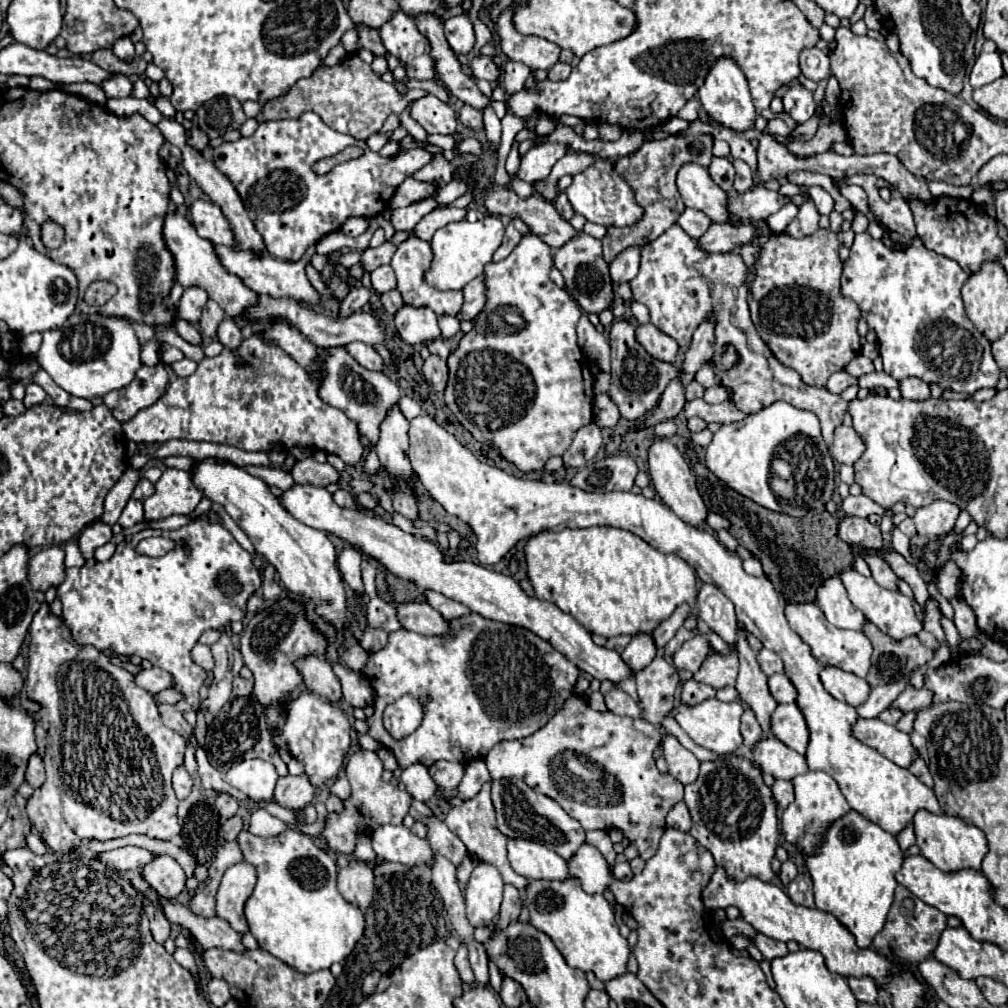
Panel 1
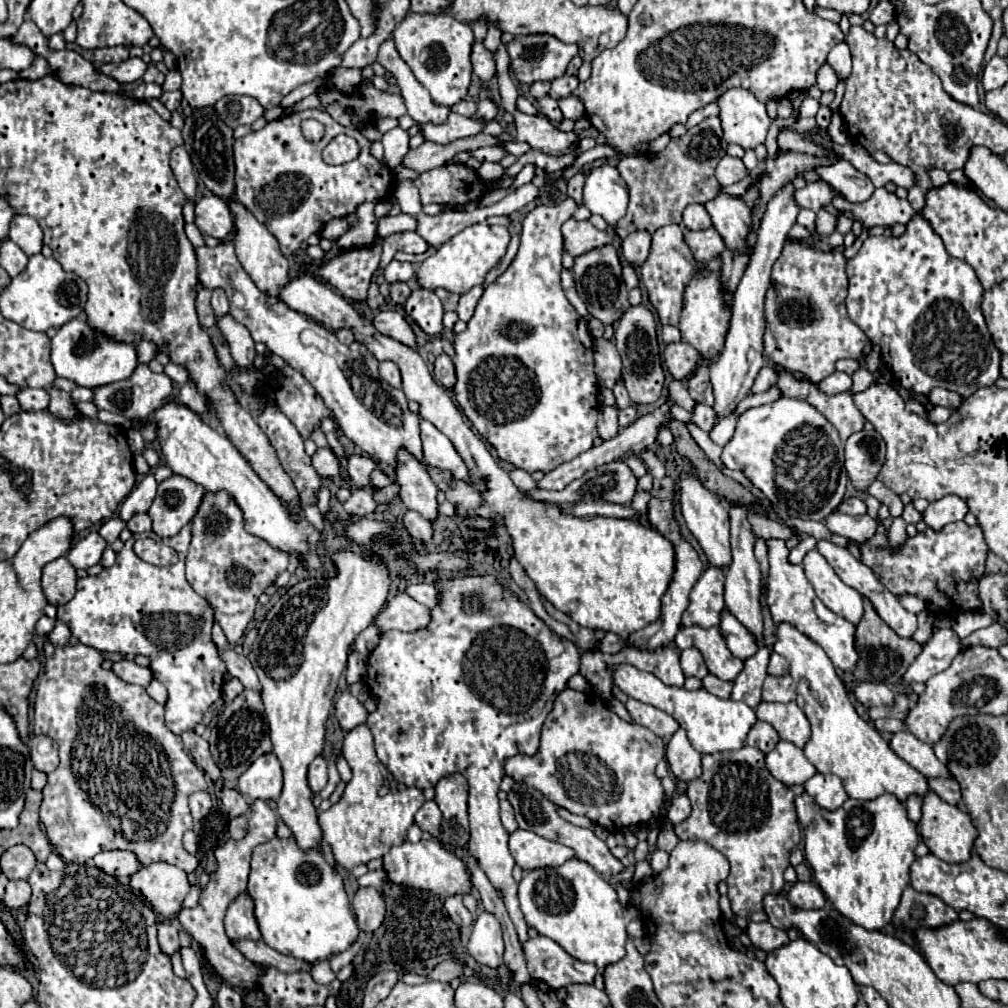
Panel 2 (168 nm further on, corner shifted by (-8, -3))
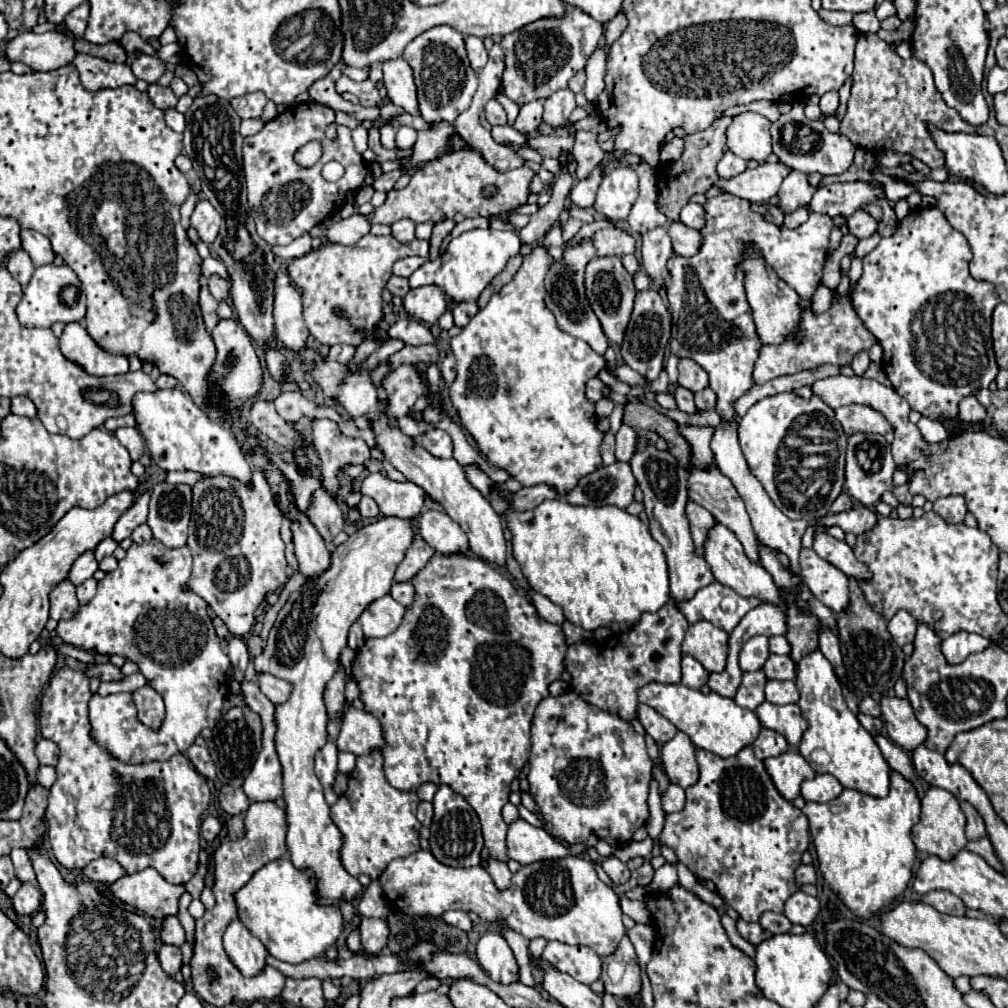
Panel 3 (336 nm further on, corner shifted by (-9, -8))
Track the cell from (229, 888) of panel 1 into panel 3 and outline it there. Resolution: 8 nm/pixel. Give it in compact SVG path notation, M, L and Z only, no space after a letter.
M233 920L227 926L223 934L223 946L227 950L227 956L245 976L259 974L269 954L267 948L261 944L261 940L255 938L241 920Z

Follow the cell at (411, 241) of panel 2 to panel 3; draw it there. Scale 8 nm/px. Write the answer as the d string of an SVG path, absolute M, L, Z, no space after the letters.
M399 220L395 224L391 224L393 236L401 242L401 244L409 244L411 240L415 240L415 222L413 220Z

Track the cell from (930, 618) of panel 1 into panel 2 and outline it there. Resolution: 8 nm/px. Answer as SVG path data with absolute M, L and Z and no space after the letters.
M952 627L938 629L934 637L924 645L916 661L910 665L910 669L906 671L902 685L910 693L912 681L924 683L928 677L948 669L960 651L962 651L962 639L956 635L956 631Z

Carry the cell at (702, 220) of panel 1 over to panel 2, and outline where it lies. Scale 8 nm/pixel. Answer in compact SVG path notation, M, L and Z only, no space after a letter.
M692 203L684 209L684 221L682 221L688 229L708 229L712 225L712 219L706 211L704 205L698 205L698 203Z

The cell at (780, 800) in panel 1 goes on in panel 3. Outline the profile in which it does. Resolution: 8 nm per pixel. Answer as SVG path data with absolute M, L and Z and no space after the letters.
M897 772L891 774L891 790L885 798L843 790L839 798L827 804L805 804L803 814L809 820L823 880L855 916L871 918L879 914L907 888L917 854L911 828L919 822L919 812L921 802L915 788Z

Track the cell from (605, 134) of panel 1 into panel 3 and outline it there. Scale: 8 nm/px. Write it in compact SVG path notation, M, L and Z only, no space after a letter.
M577 130L575 132L575 144L573 144L573 160L577 162L577 180L585 180L597 164L601 164L605 158L605 152L597 144L597 134Z

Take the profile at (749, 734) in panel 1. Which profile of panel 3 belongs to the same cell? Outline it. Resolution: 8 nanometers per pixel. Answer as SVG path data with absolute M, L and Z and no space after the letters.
M761 728L757 740L753 742L753 750L755 750L755 756L759 760L771 758L771 756L779 756L787 748L789 748L787 740L781 734L777 734L775 730L769 730L769 728Z

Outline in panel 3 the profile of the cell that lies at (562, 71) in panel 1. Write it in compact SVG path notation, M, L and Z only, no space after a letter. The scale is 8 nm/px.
M563 88L559 92L553 92L545 100L545 112L543 120L549 126L567 126L569 124L569 114L577 108L575 104L575 94L569 88Z

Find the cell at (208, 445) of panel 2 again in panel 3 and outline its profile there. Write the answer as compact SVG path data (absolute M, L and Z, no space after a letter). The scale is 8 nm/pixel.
M179 388L141 392L133 398L137 430L143 434L153 462L163 470L193 470L203 478L231 476L251 488L253 468L245 460L233 432L225 424L207 420L207 414Z

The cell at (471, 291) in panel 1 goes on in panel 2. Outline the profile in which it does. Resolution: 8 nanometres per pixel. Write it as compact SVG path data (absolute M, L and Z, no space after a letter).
M480 285L478 287L472 287L468 293L460 295L460 303L458 303L458 309L456 309L460 321L468 321L472 317L474 307L480 301L480 297L482 297L482 287Z

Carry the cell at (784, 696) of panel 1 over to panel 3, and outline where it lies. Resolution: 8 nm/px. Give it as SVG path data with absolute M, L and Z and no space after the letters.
M769 680L765 686L765 698L771 704L791 704L791 702L799 700L799 692L793 682Z

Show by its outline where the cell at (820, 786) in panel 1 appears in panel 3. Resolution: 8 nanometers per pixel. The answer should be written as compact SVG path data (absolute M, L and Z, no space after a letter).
M817 774L813 780L801 784L801 796L811 802L831 802L843 792L839 780L831 774Z

